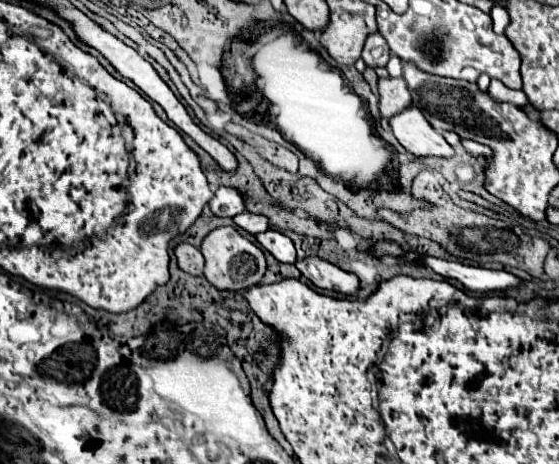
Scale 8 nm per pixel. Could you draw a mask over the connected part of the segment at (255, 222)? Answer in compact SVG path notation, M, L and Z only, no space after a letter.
M252 212L234 216L234 222L236 222L236 226L240 226L242 230L246 230L250 234L260 234L260 232L270 228L270 222L268 222L266 216L258 216L258 214L252 214Z

